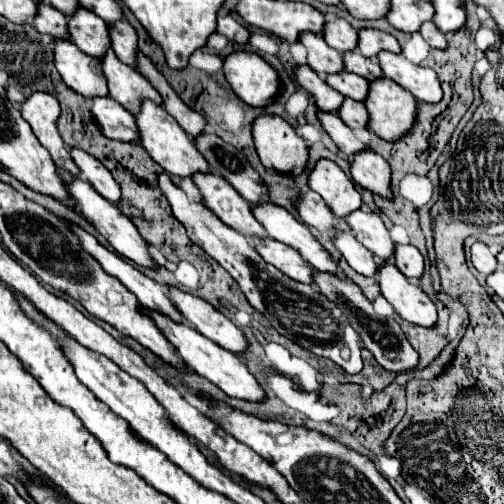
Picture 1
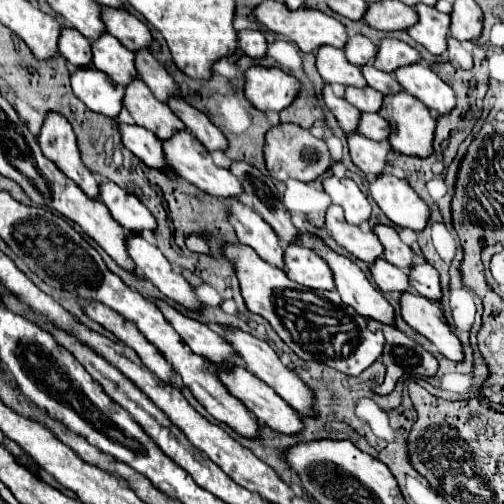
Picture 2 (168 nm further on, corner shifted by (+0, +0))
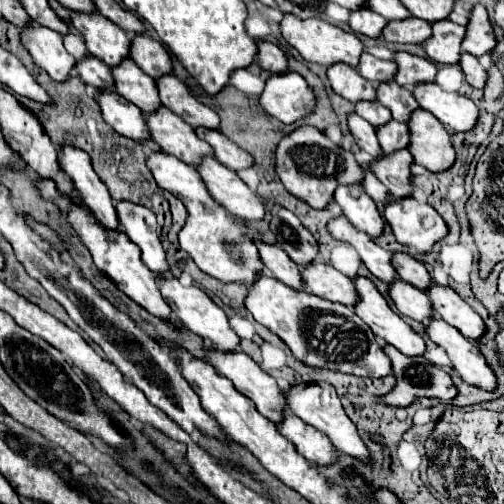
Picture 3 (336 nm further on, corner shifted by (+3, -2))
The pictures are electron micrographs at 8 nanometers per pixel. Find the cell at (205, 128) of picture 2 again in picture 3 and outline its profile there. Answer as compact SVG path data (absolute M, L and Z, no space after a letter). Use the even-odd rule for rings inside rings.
M197 128L197 136L201 136L205 142L209 142L215 150L215 158L225 164L229 170L245 170L245 168L251 168L253 166L253 156L239 148L235 142L231 142L227 136L223 136L221 132L217 130L207 130L207 128Z

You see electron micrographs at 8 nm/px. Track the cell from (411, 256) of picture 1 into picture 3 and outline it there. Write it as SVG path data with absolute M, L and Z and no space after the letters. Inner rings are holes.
M433 284L427 294L433 302L433 308L447 324L455 326L465 338L479 342L479 338L487 330L485 322L465 300L461 300L457 296L457 292L453 292L451 288L443 288L439 284Z

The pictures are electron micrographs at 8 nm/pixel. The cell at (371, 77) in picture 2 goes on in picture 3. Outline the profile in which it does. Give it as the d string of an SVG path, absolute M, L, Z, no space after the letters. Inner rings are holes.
M387 82L387 84L379 84L377 88L377 100L387 106L393 114L395 120L399 122L409 122L409 116L413 114L413 110L417 110L417 100L413 98L411 90L399 86L397 82Z

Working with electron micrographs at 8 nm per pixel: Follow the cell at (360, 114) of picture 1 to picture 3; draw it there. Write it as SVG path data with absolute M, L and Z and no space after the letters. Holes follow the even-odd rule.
M391 120L389 124L377 128L377 138L385 154L391 154L393 150L403 150L409 146L409 128L407 124Z

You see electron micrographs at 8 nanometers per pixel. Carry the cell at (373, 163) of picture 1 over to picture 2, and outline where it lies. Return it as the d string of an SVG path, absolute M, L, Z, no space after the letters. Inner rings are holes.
M382 172L368 180L368 190L380 210L400 228L424 230L430 210L424 200L408 186L404 178L396 178L390 172Z

